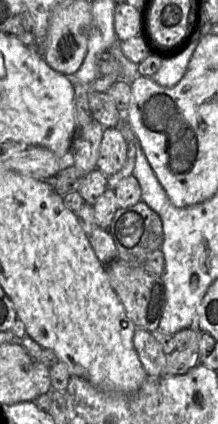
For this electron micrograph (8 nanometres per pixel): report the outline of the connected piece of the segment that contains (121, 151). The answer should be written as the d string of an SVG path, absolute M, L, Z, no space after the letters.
M117 127L105 128L96 169L107 176L119 172L127 161L129 145Z

